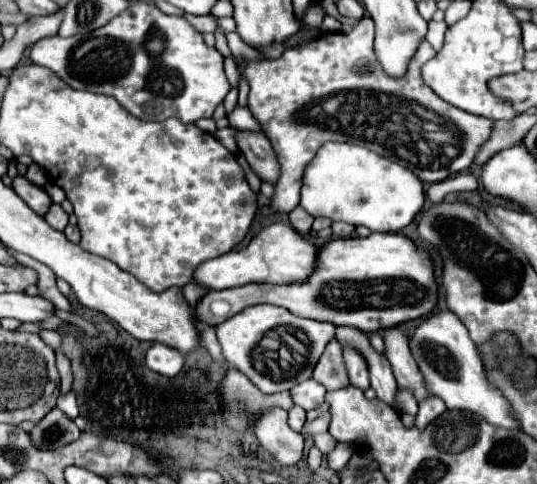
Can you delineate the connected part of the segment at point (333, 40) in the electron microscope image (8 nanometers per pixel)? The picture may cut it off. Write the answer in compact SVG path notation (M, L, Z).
M365 16L365 18L363 18L357 26L353 26L353 30L347 32L347 34L343 34L343 32L325 32L325 34L319 34L317 38L313 38L313 40L309 40L309 42L303 42L303 44L299 44L299 46L295 46L295 48L285 50L283 56L277 58L277 60L261 60L261 62L249 62L249 64L245 64L243 74L245 74L245 78L247 78L247 82L249 82L247 108L251 110L253 118L261 124L261 132L263 132L263 134L269 138L269 142L273 144L273 150L275 150L277 160L279 160L279 180L277 180L277 184L275 184L275 194L273 194L273 198L271 198L271 208L273 208L275 212L291 212L291 210L299 204L299 188L301 188L301 182L299 182L299 180L301 180L301 176L303 176L303 168L305 168L305 166L309 164L309 160L315 156L315 152L319 150L319 146L325 144L325 142L329 142L329 140L335 140L335 142L349 142L349 144L353 142L353 144L357 144L357 146L369 148L369 150L373 150L373 152L377 152L377 154L381 154L381 156L385 156L385 158L389 158L389 160L393 160L393 162L397 162L397 164L409 168L409 170L411 170L419 180L423 180L423 182L441 182L441 180L445 180L449 174L467 170L467 168L473 164L473 160L475 160L477 152L481 150L481 146L489 140L489 136L491 136L491 132L493 132L493 120L483 118L483 116L475 116L475 114L469 114L469 112L463 112L461 108L455 108L455 106L447 104L445 100L441 100L441 98L423 82L423 78L421 78L421 66L423 66L427 60L431 60L433 56L435 56L435 50L431 48L431 44L429 44L427 40L423 40L421 46L419 46L419 50L417 50L417 54L413 56L413 60L411 60L411 64L409 64L407 74L405 74L403 78L389 78L389 76L385 76L385 72L381 70L381 66L379 66L379 62L377 62L377 58L375 58L375 52L373 52L373 20Z

